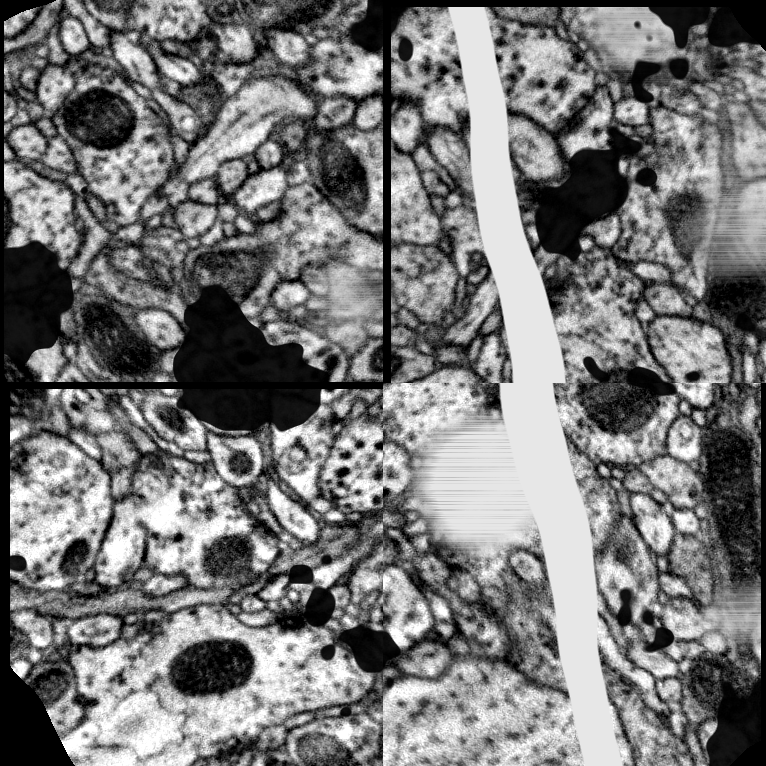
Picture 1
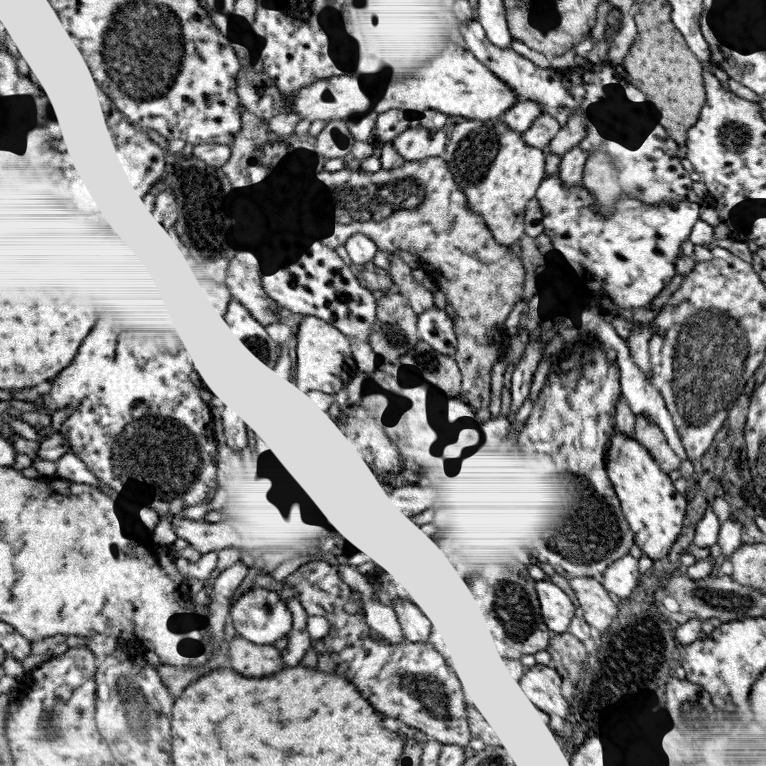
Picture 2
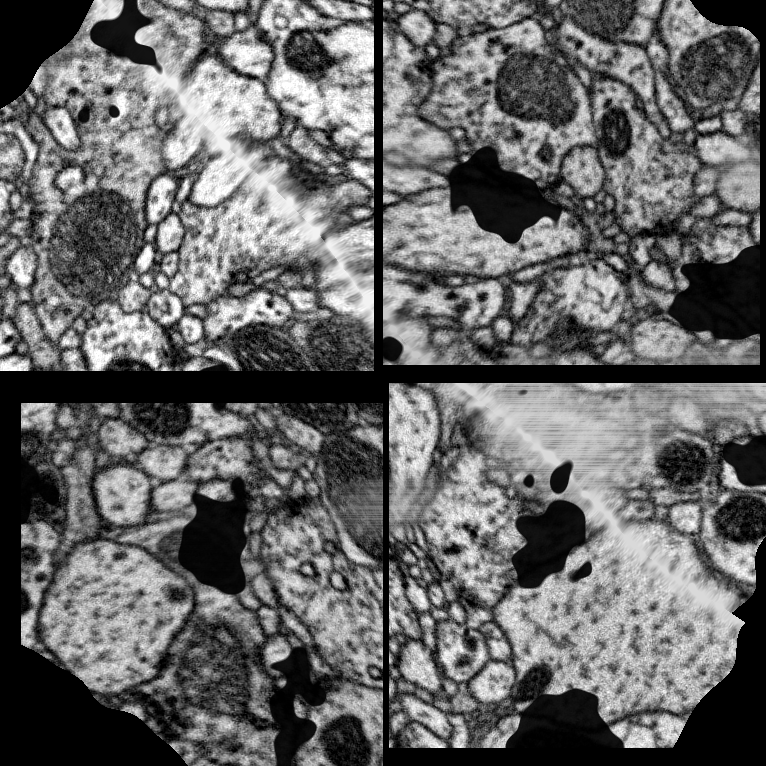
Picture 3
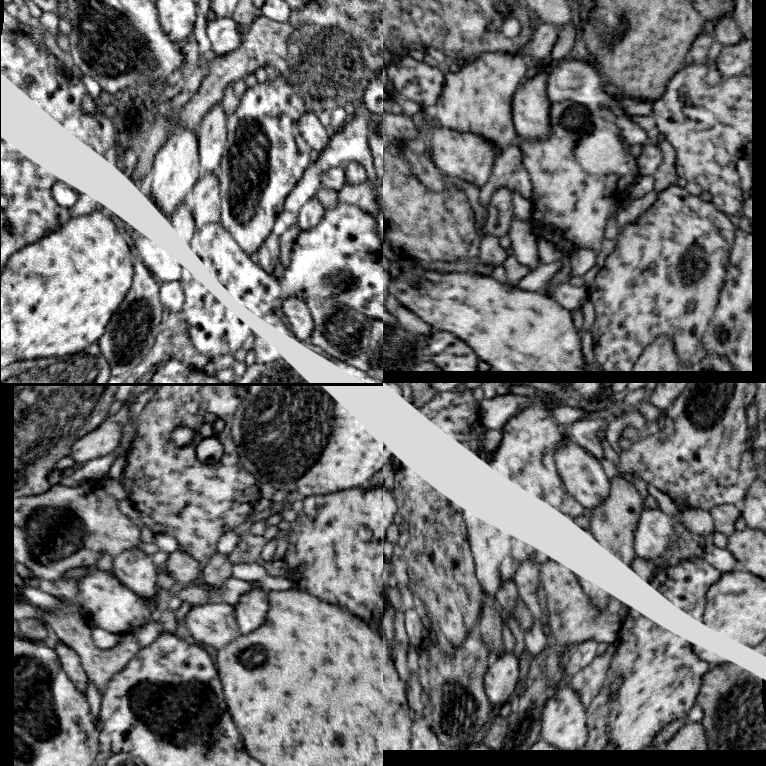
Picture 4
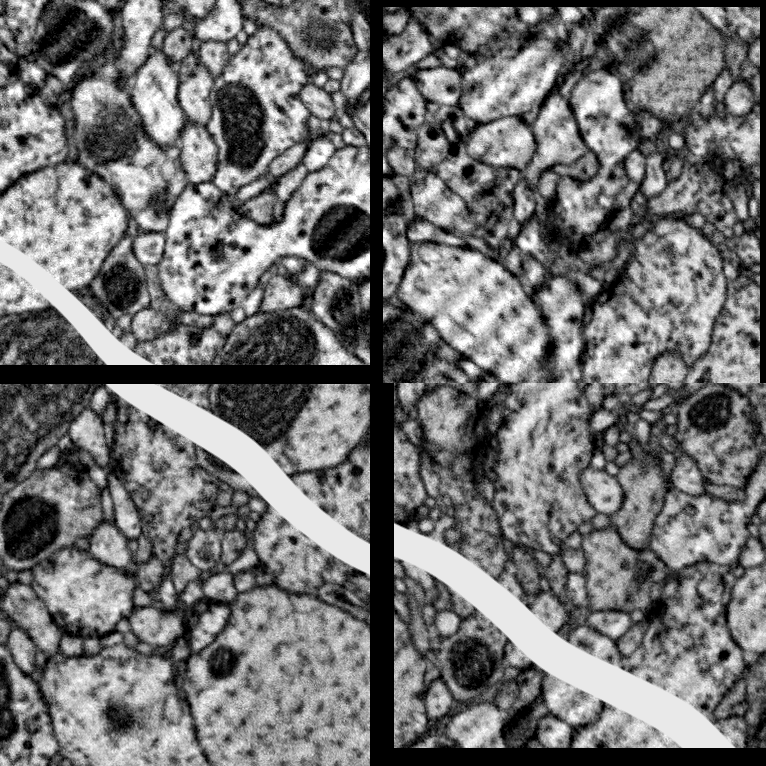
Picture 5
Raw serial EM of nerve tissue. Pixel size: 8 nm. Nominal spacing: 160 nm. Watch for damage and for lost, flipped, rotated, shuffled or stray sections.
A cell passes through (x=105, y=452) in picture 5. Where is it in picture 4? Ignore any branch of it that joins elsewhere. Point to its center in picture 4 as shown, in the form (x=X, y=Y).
(x=98, y=443)

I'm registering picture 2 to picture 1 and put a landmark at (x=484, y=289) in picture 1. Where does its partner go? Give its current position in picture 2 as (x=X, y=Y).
(x=532, y=332)

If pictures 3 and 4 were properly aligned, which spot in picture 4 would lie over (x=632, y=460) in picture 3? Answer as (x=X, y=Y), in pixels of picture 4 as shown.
(x=443, y=675)

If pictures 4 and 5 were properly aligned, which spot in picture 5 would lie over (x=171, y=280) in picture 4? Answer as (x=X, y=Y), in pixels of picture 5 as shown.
(x=164, y=231)

